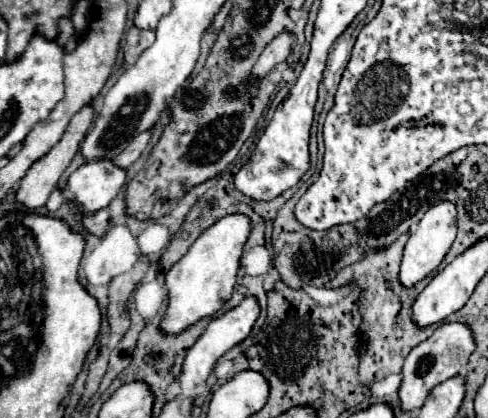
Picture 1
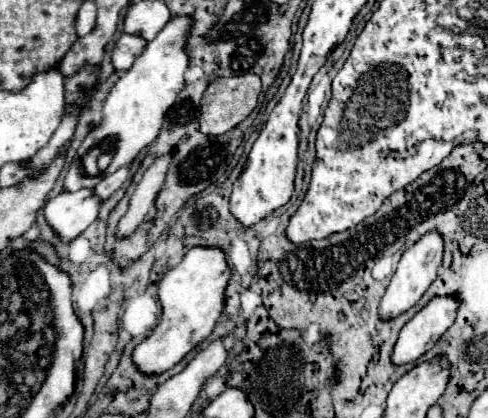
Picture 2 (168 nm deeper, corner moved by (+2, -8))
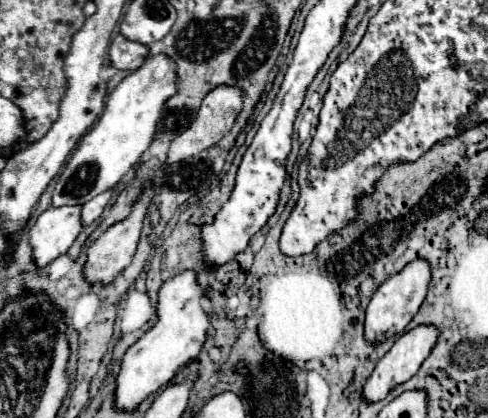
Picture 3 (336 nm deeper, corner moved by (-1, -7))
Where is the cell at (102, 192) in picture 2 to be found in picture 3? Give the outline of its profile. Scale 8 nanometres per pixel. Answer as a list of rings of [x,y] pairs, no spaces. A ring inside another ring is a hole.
[[[104,191],[102,195],[96,195],[90,203],[82,205],[82,225],[84,227],[94,223],[102,215],[102,211],[104,211],[104,207],[106,207],[110,197],[112,197],[112,191]]]

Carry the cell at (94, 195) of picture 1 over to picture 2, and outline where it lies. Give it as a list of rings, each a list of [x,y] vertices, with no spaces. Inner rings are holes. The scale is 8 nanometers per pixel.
[[[81,188],[77,192],[61,192],[45,204],[45,218],[61,236],[69,242],[77,238],[91,222],[97,220],[101,198],[93,188]]]

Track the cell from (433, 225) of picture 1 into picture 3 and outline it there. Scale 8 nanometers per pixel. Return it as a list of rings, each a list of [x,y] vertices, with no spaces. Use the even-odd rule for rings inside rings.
[[[422,259],[408,263],[398,275],[392,275],[388,281],[384,281],[378,287],[378,291],[372,295],[372,299],[366,307],[366,321],[364,321],[366,341],[376,345],[398,333],[404,333],[406,325],[412,321],[412,317],[416,315],[416,311],[420,309],[420,305],[426,297],[428,283],[430,283],[430,265]]]

